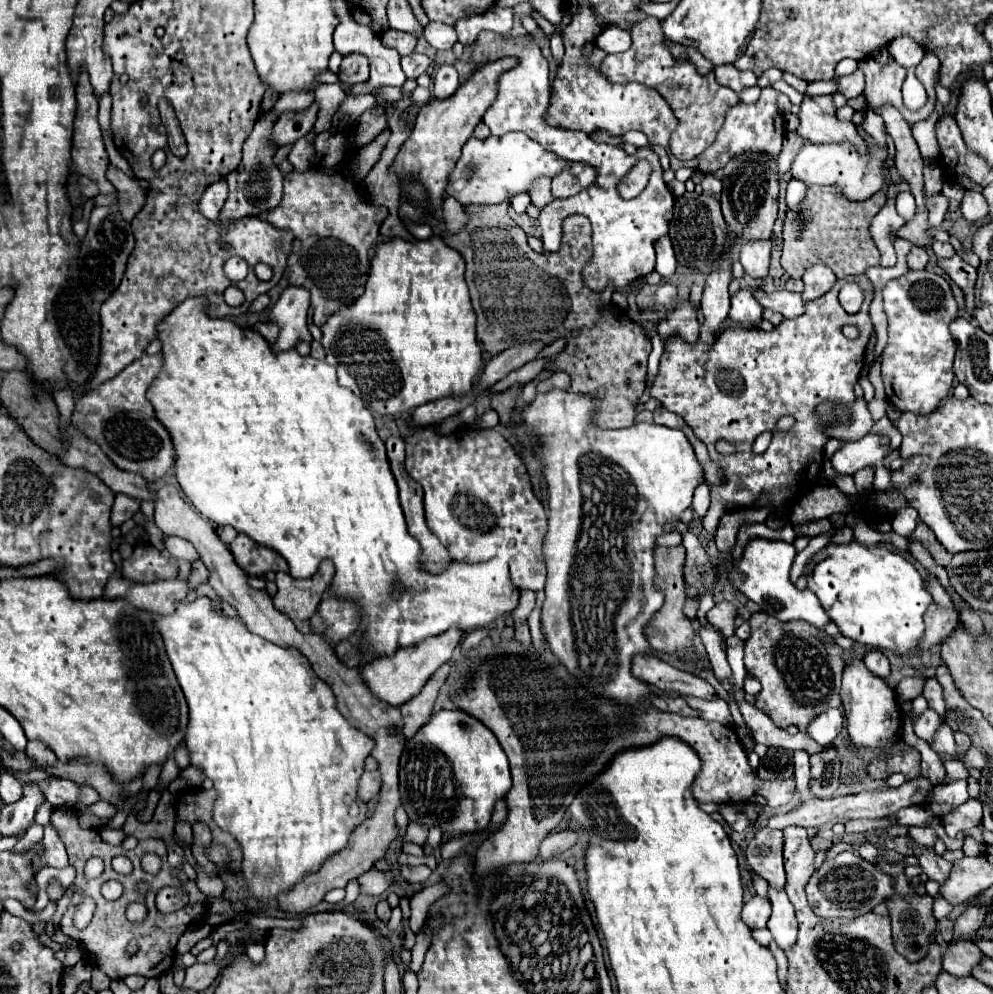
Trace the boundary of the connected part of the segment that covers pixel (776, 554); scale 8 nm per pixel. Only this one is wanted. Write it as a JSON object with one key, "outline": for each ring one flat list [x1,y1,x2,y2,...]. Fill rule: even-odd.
{"outline":[[754,537,746,543,742,557,732,559,732,567,728,567,728,579,740,593,744,593,750,601,758,603,760,609,766,611,768,615,774,615,780,621,804,619,814,627,824,629,824,625,830,623,830,619,824,613,818,597,808,589,798,591,790,581,790,567,792,567,794,555,796,555,796,549,790,543]]}

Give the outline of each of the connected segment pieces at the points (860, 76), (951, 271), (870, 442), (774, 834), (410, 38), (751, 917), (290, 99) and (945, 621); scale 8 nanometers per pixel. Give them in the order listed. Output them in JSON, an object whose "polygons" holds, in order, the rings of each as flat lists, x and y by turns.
{"polygons":[[[856,69,852,75,842,77,838,81,838,91,846,99,854,99,854,97,862,95,862,91,864,91,864,73,862,73,862,69]],[[950,257,950,259,936,259,938,267,944,269,944,273,958,283,958,287,966,295,966,311,974,311,974,283,976,283,976,269,968,263,964,263,960,257]],[[868,433,856,443,844,443,830,459,836,475,854,475,868,465,882,465,888,447,880,445,880,435]],[[768,827,756,831,746,849,746,861,754,873,764,877,776,887,784,887,784,863,782,863,782,831,770,831]],[[388,29,380,39,382,39,384,47,396,49,402,57,414,53,414,47,416,47,416,41,418,41,414,35,408,35,408,33,402,33,402,31,396,31,396,29]],[[754,895,742,909,742,921,750,929,764,929,770,919,770,913,772,913,772,907,770,907,768,899]],[[286,91,274,105,276,113,286,113,286,111,302,111,308,105,312,105,314,95,310,91]],[[928,607,928,611,924,613,924,625,926,625,926,631,924,631,924,639,920,639,920,649,932,649,934,645,942,643,954,629,956,629,956,621,958,621,958,615,956,611,946,611,946,609,932,609]]]}

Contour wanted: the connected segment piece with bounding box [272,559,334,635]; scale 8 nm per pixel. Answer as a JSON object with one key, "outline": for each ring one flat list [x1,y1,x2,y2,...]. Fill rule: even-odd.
{"outline":[[332,561,320,563,316,575,308,579,292,579,290,573,276,573,278,593,274,595,274,607,288,615,298,631,310,633,310,617,316,613,322,595,328,591,334,577]]}

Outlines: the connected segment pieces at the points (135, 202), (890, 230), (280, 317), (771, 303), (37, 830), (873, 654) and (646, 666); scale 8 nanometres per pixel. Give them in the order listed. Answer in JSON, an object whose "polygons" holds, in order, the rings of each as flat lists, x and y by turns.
{"polygons":[[[108,165,108,171,106,171,106,177,110,183,114,183,114,187,118,189,118,195,120,195,120,213,126,221,131,222,136,216,138,211,144,206,146,201,146,191,140,185,136,179,128,177,126,173,122,173,120,169,114,169,112,165]],[[888,199,886,205,880,209,880,213,872,219,870,225,870,233,874,237,874,243,880,249,880,265,882,267,892,267,896,265,896,251,892,245,892,237,896,235,896,231,904,225,904,219,898,215,896,211,896,201]],[[288,285,278,303,270,311,270,321,278,323,280,327,280,337,272,345,274,351,292,349,296,347,298,341,312,341,310,331,306,327,308,307,310,307,308,291,304,291,304,287]],[[760,289,754,291,754,297,762,307,774,309,782,313,784,317,800,317,804,313,804,301,800,293,790,293,790,291,776,291,776,293,764,293]],[[32,825,30,829,28,829,28,833,18,841,18,845,12,849,12,851,28,851,28,847,34,847,38,841,42,841,42,827,40,825]],[[876,649,868,651,868,653,864,655,864,663,866,663,866,667,868,667,874,675,878,675,878,677,882,677,882,679,886,679,888,673,890,673,888,657,886,657,882,651,876,651]],[[636,655,632,661,632,675,642,683,656,685,658,689,678,691,682,695,710,699,716,695,714,687,688,671,682,671,654,655]]]}

